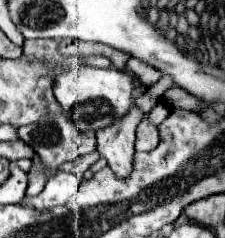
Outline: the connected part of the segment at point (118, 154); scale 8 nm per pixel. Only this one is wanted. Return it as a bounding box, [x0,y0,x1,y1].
[96,108,142,180]

